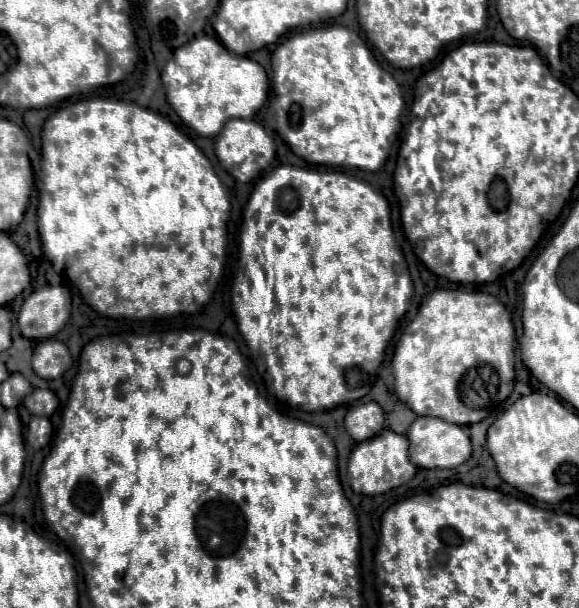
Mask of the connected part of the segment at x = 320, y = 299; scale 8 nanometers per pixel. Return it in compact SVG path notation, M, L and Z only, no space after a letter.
M281 165L281 167L273 169L263 181L257 183L257 187L243 211L239 265L241 269L237 269L231 290L232 308L237 325L239 325L239 331L247 342L251 358L267 389L275 393L279 401L287 403L292 408L303 409L303 411L327 411L337 405L357 401L363 395L367 395L369 389L373 387L377 367L383 361L385 347L391 341L399 319L409 309L413 294L413 284L407 263L395 241L391 226L390 207L383 194L370 184L346 172L324 169L317 171L315 169L299 169L293 165Z

